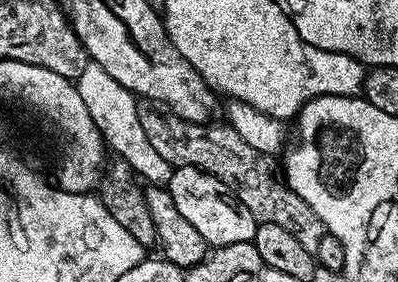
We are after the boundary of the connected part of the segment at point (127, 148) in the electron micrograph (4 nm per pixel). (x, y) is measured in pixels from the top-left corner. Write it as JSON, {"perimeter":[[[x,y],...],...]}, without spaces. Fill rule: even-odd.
{"perimeter":[[[95,73],[95,83],[85,83],[83,103],[87,103],[91,119],[99,123],[99,131],[105,138],[106,146],[112,152],[114,149],[116,156],[128,163],[138,178],[144,179],[149,185],[164,186],[171,179],[174,166],[166,163],[163,155],[159,155],[159,151],[151,147],[147,134],[143,131],[143,123],[139,123],[138,98],[131,95],[127,87],[117,89],[117,83],[111,83],[109,87],[105,83],[107,81],[101,81],[101,73]]]}

